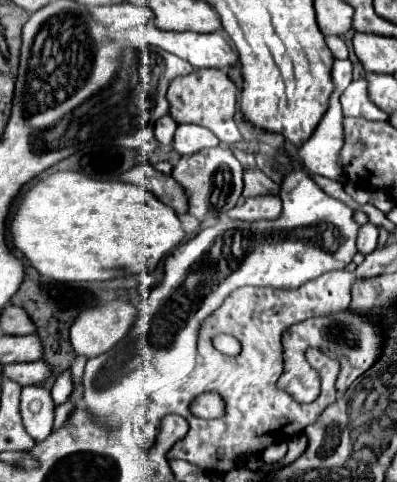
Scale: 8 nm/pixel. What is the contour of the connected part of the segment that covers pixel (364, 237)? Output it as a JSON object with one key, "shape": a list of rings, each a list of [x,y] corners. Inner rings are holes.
{"shape":[[[372,222],[360,226],[360,230],[358,230],[358,240],[356,240],[358,252],[362,252],[364,256],[370,254],[370,252],[376,248],[376,240],[378,240],[378,228],[376,228]]]}

